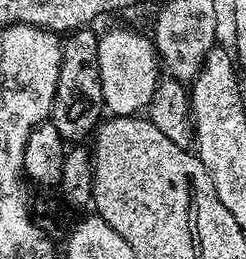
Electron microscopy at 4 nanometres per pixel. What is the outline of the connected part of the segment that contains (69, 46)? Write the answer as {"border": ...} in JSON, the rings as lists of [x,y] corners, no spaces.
{"border":[[[89,26],[79,27],[67,34],[65,38],[62,39],[62,52],[60,53],[60,77],[56,81],[56,93],[54,94],[54,100],[52,101],[52,109],[50,110],[49,122],[56,125],[56,129],[60,133],[60,137],[63,141],[71,141],[70,139],[78,139],[74,141],[80,141],[84,135],[89,136],[91,132],[95,130],[99,121],[104,115],[104,104],[102,102],[102,86],[100,85],[100,61],[98,60],[98,41],[100,38],[99,32],[90,31]]]}

